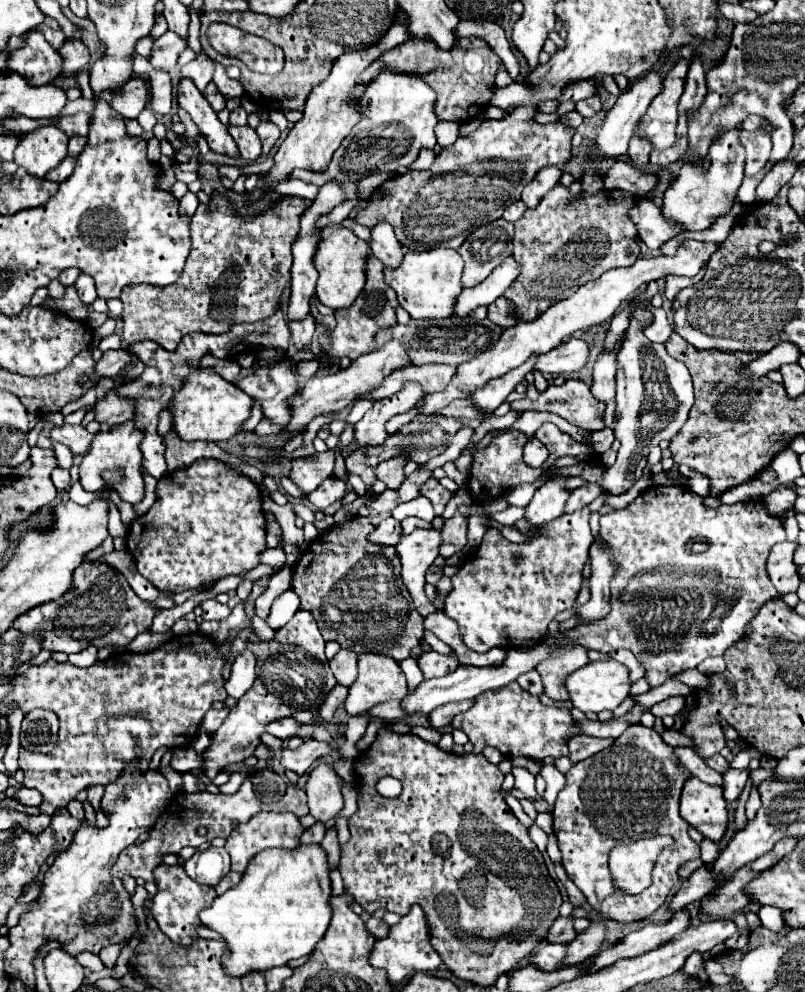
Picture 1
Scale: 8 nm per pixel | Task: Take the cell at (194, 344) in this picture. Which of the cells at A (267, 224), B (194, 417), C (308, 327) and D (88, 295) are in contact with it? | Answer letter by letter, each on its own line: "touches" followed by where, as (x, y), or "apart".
A: touches (200, 332)
B: touches (181, 386)
C: touches (289, 330)
D: apart

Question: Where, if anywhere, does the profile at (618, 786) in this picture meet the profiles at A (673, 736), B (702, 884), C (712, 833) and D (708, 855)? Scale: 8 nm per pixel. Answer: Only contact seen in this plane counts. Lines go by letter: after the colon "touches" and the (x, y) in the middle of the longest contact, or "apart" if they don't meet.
A: touches (666, 741)
B: touches (675, 888)
C: touches (679, 806)
D: touches (700, 850)

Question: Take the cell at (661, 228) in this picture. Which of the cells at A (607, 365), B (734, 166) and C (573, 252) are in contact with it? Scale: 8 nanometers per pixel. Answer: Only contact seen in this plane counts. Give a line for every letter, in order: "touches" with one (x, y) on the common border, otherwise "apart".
A: apart
B: touches (673, 219)
C: touches (632, 219)

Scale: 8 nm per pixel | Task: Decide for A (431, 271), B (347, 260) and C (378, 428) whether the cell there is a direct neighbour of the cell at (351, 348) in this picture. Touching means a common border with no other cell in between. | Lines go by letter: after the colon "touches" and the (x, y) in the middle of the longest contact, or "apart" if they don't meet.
A: touches (390, 287)
B: touches (362, 287)
C: apart

